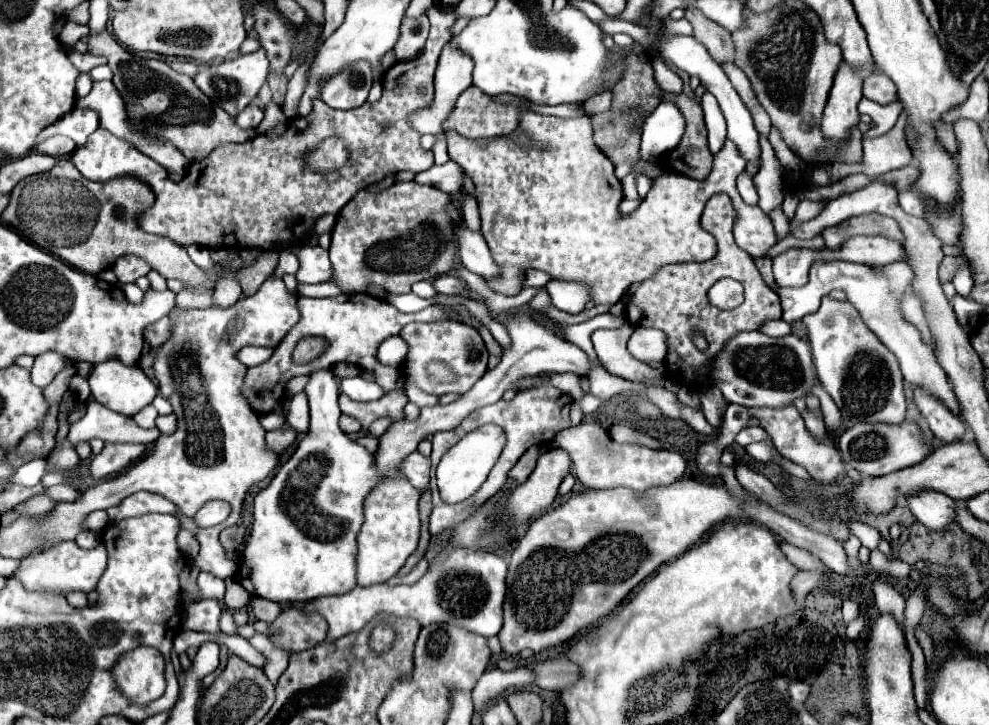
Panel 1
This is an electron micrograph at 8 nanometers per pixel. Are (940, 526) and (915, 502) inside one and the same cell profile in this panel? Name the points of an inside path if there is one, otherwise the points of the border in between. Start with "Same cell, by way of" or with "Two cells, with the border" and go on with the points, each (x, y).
Same cell, by way of (928, 513)

